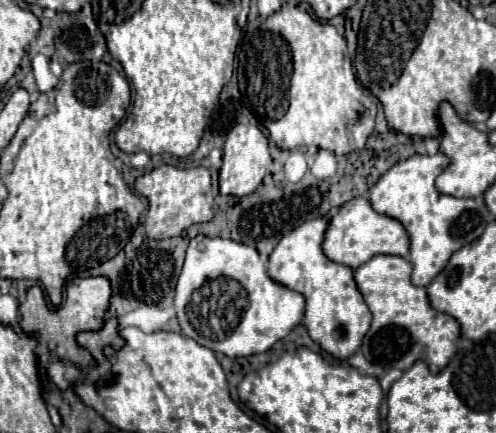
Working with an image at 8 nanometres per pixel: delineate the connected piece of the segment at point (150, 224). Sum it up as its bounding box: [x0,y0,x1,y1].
[135,165,213,241]

